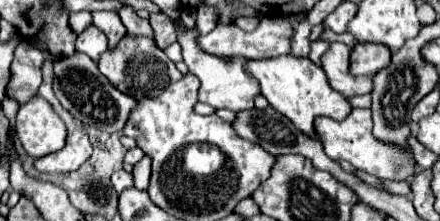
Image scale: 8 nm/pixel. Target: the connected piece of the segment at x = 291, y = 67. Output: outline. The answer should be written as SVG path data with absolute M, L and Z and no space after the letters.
M281 55L275 59L261 59L261 61L249 61L247 71L259 81L261 95L269 101L269 105L283 113L301 133L315 139L315 119L317 117L331 117L331 119L345 119L349 111L353 109L349 101L329 87L327 77L323 69L309 59L297 59L291 55Z

